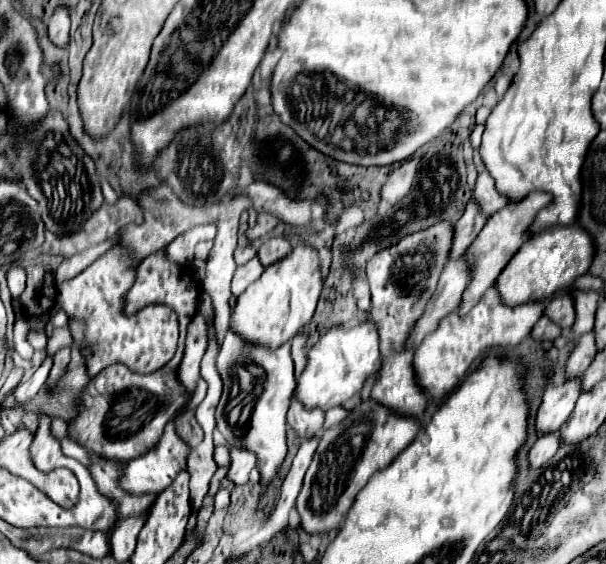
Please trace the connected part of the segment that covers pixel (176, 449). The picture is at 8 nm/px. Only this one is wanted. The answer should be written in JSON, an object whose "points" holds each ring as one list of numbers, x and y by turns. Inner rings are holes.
{"points":[[178,416,169,420,166,425,161,441,149,449,145,455,129,461,127,465,127,473,121,479,121,487,129,493,149,493,155,491,155,487,159,487,159,491,163,491,165,487,169,487,173,483,179,471,187,469,187,455,189,455,189,447,179,439,175,431,175,422]]}

